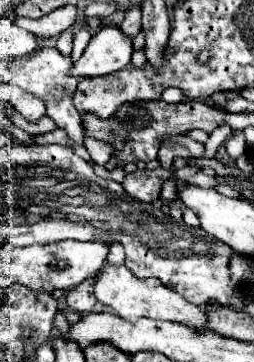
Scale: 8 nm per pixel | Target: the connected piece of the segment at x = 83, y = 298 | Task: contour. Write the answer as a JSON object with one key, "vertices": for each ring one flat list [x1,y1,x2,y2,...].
{"vertices":[[88,278,80,286,76,286,76,290,70,290,68,296,66,296,66,302,78,314,90,312,94,308,94,304,96,304,96,298,92,294,92,280]]}

